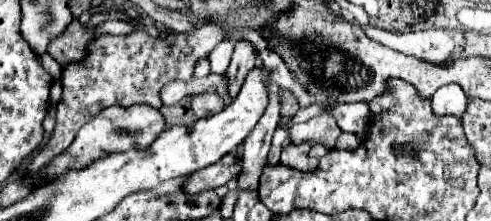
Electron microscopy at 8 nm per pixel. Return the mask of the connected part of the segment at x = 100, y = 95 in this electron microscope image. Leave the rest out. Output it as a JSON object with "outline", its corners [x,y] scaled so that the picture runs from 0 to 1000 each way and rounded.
{"outline":[[[415,109],[387,154],[346,154],[310,181],[297,145],[265,145],[257,163],[208,163],[179,190],[175,253],[163,281],[134,290],[126,317],[126,443],[118,462],[114,579],[98,652],[61,724],[53,778],[73,778],[147,652],[155,597],[220,480],[301,471],[326,489],[326,407],[354,362],[387,362],[399,271],[424,262],[432,217],[456,181],[456,145],[440,109]]]}

